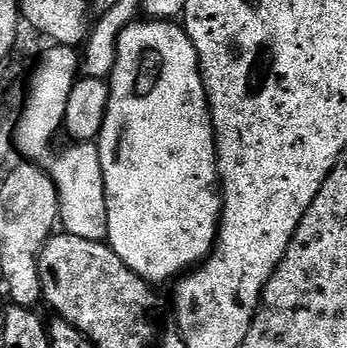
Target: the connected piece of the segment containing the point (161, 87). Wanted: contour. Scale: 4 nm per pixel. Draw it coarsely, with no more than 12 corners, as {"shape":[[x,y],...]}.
{"shape":[[173,21],[118,37],[107,244],[150,283],[217,243],[217,139]]}

